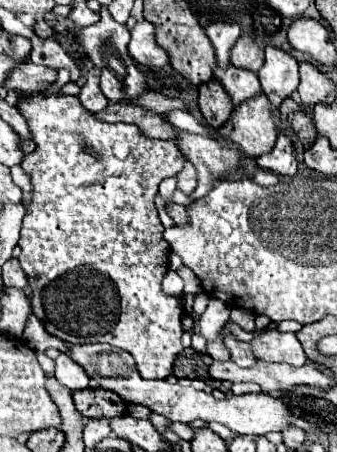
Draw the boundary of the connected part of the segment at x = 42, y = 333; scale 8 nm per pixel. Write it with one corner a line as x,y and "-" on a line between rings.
29,315
29,321
25,325
25,333
21,337
33,351
37,353
43,353
45,349
57,349
61,353
67,353
67,343
53,337
53,335
47,335
47,331
43,329
43,325
35,319
35,315

